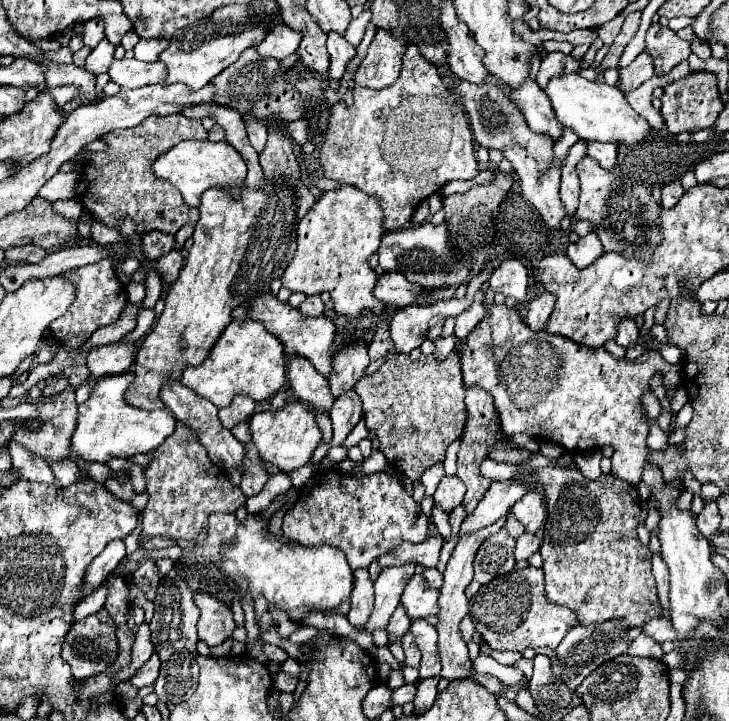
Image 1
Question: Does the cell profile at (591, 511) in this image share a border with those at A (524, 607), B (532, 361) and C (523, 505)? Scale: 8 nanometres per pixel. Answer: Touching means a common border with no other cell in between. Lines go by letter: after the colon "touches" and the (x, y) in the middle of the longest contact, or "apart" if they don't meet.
A: touches (556, 603)
B: touches (622, 479)
C: touches (545, 508)

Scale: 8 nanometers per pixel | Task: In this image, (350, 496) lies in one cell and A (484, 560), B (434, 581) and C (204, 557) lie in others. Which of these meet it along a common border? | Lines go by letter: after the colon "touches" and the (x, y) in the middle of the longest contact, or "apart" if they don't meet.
A: apart
B: apart
C: touches (331, 546)

